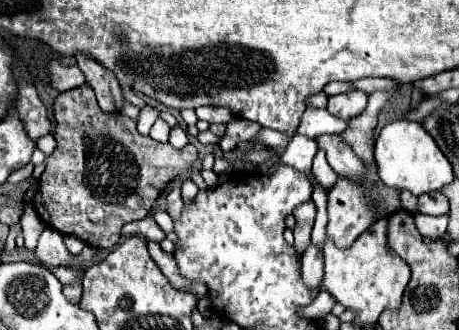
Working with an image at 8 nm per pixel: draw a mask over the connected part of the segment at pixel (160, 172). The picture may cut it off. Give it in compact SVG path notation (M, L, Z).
M89 85L59 93L55 103L55 141L57 149L45 159L47 169L41 175L41 185L37 189L33 207L47 227L57 229L63 235L77 235L91 247L111 249L121 237L121 227L129 221L145 219L157 197L163 193L169 181L185 173L197 161L195 145L187 143L183 149L175 149L169 143L157 143L151 137L143 137L135 129L135 121L121 113L103 113L97 105L95 93Z

